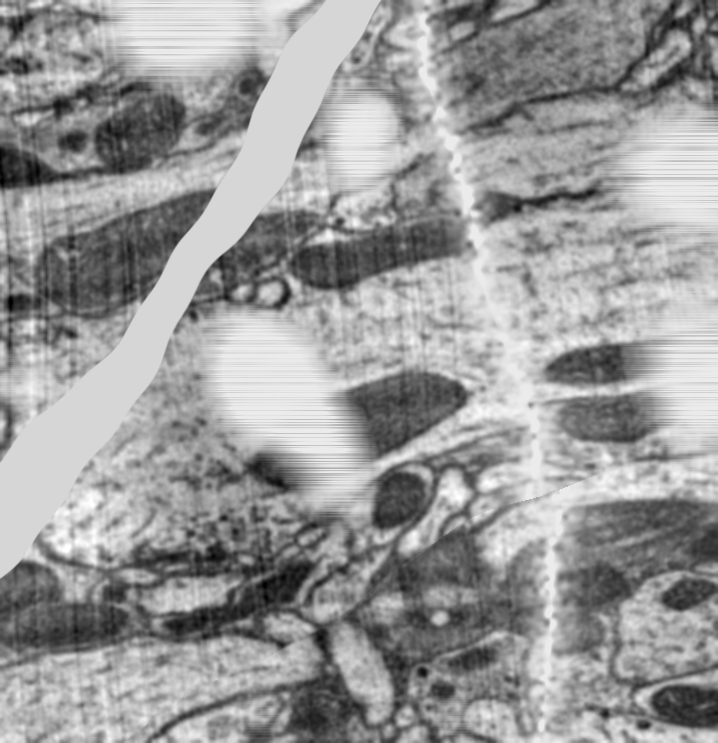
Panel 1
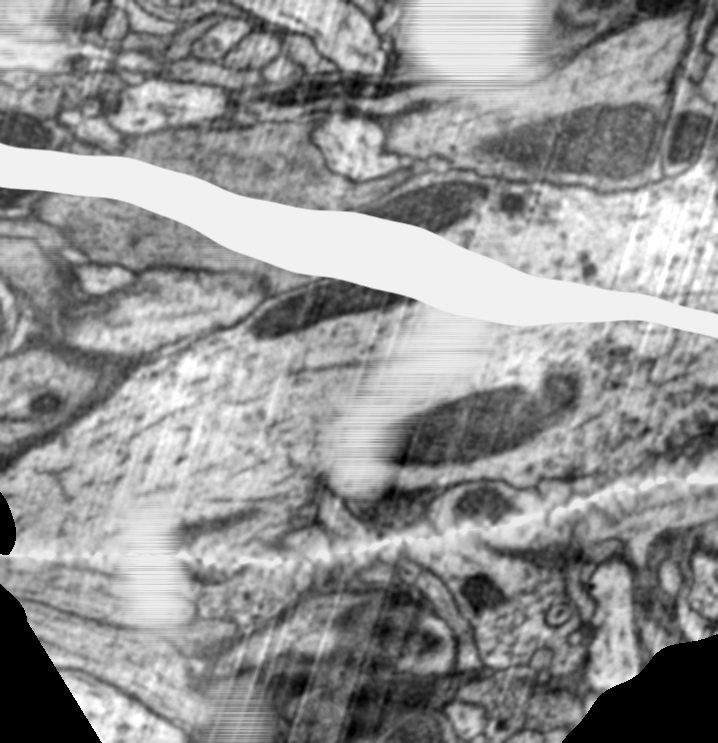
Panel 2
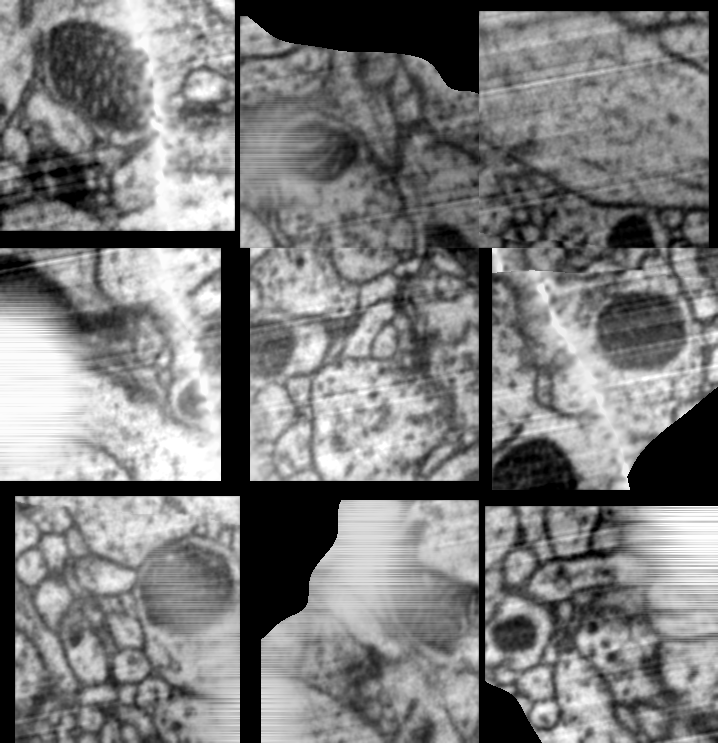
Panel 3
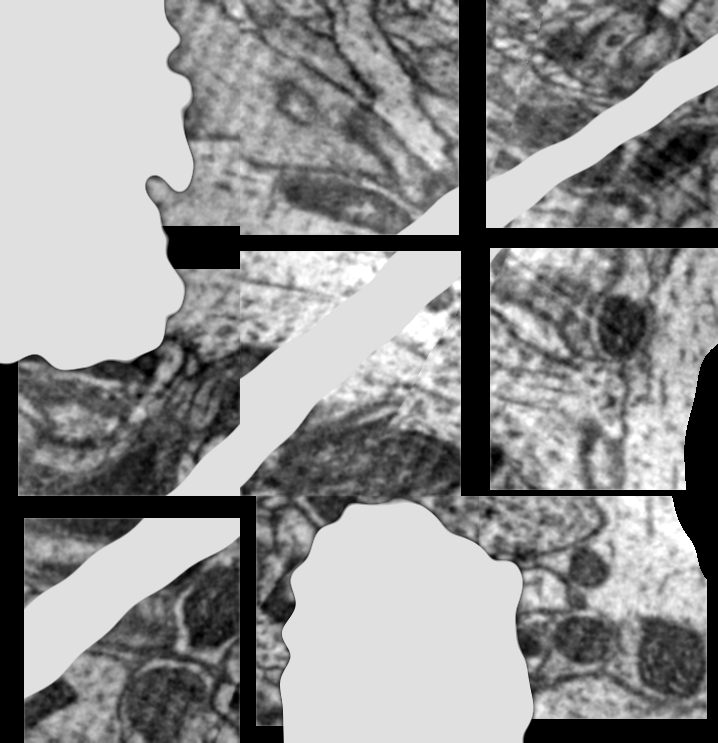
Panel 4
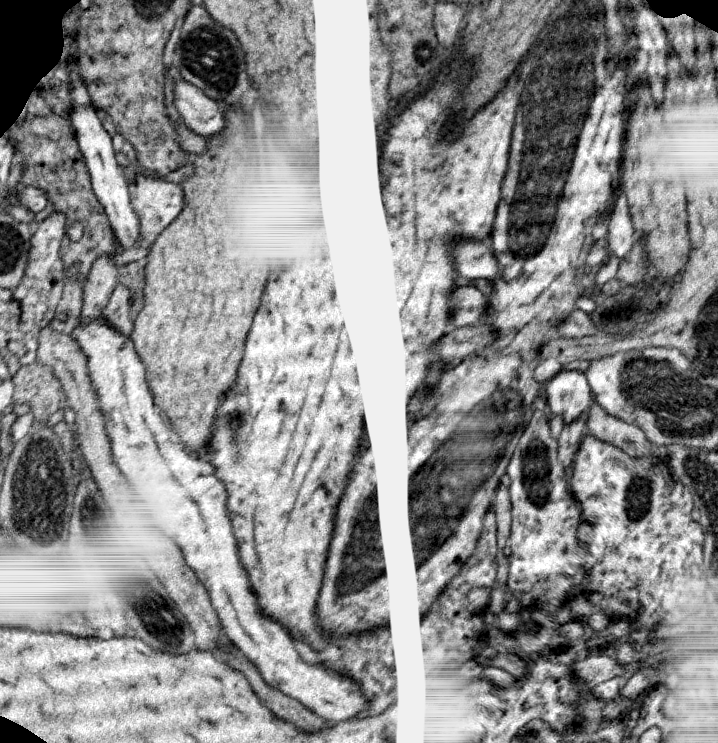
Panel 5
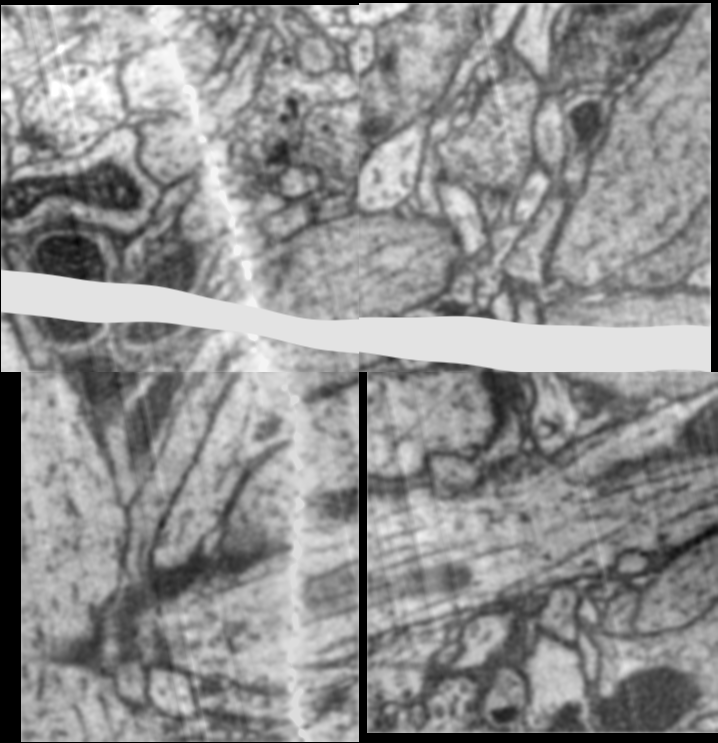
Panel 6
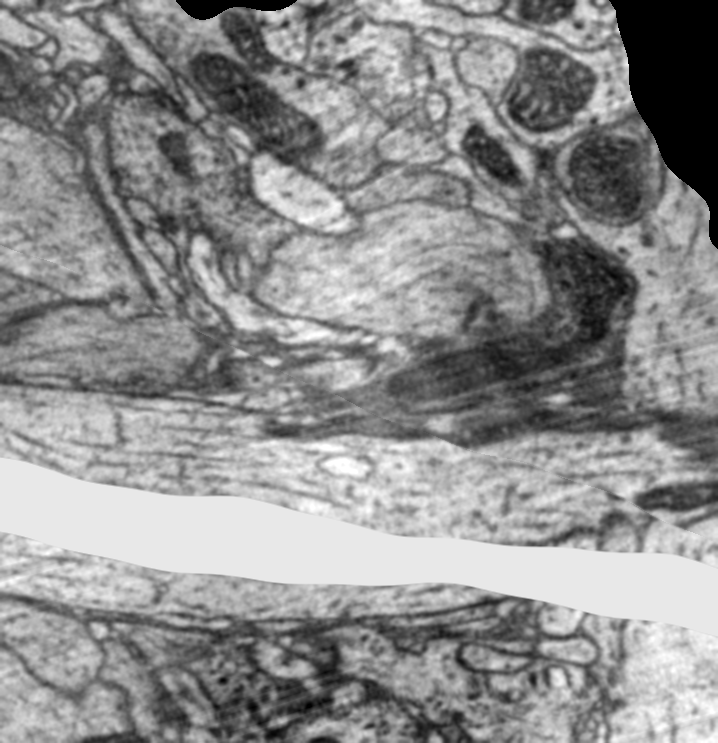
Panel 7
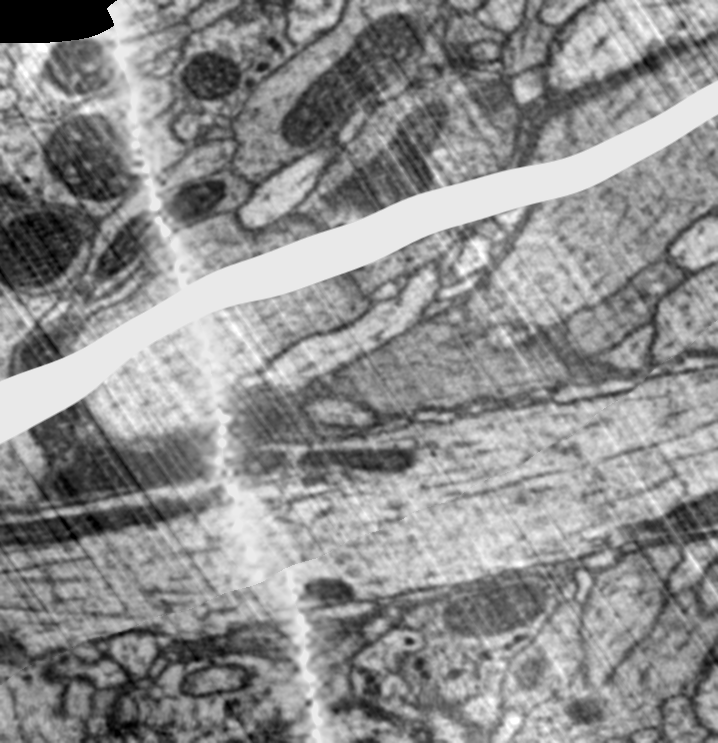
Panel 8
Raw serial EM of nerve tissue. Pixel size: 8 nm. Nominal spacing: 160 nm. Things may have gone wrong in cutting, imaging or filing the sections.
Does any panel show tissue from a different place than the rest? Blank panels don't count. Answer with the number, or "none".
3

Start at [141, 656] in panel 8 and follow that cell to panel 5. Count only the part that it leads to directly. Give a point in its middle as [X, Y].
[186, 502]

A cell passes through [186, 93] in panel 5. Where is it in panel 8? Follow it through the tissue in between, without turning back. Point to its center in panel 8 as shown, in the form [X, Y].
[477, 255]

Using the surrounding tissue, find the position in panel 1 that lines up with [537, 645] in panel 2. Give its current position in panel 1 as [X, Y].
[427, 646]

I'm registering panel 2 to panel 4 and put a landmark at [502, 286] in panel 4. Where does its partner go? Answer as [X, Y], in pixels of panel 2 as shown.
[547, 157]

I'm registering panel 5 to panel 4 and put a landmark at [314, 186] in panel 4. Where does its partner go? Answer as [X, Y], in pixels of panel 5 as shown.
[244, 366]

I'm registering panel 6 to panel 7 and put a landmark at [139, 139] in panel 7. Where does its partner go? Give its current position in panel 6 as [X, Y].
[514, 128]

